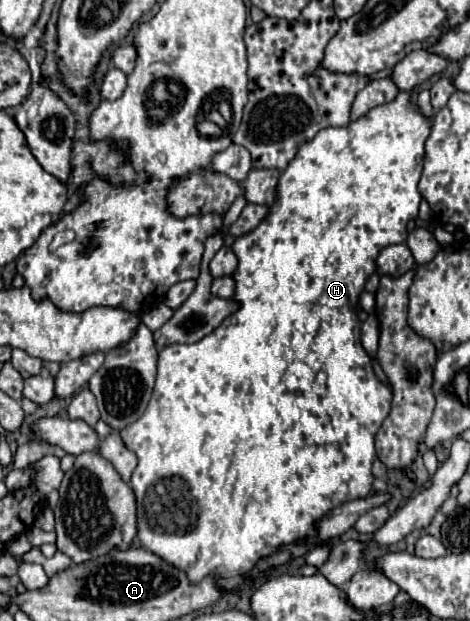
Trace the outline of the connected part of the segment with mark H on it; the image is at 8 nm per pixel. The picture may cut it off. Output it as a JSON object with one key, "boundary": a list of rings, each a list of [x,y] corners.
{"boundary":[[[401,91],[395,101],[371,109],[367,117],[359,119],[357,123],[349,123],[347,127],[327,127],[319,131],[311,141],[301,145],[295,159],[279,177],[277,201],[271,205],[267,219],[263,219],[255,231],[241,235],[233,243],[233,251],[239,259],[239,267],[233,275],[237,281],[233,299],[239,301],[241,307],[201,341],[187,347],[169,345],[159,353],[157,383],[147,411],[119,433],[123,445],[139,459],[129,481],[137,499],[137,539],[143,549],[159,555],[163,561],[187,573],[191,583],[199,583],[203,577],[213,575],[223,591],[235,591],[251,581],[243,579],[243,575],[251,571],[251,563],[255,563],[259,555],[271,555],[271,551],[275,551],[275,547],[283,547],[283,543],[299,543],[315,537],[315,523],[327,515],[327,511],[339,507],[337,503],[369,495],[373,483],[371,465],[375,461],[373,439],[383,419],[389,415],[391,391],[379,379],[375,379],[371,359],[361,347],[361,321],[357,317],[357,303],[359,293],[365,287],[363,283],[375,271],[377,255],[389,245],[405,243],[407,221],[417,219],[421,201],[417,183],[423,169],[423,147],[429,131],[431,121],[411,105],[409,93]]]}

